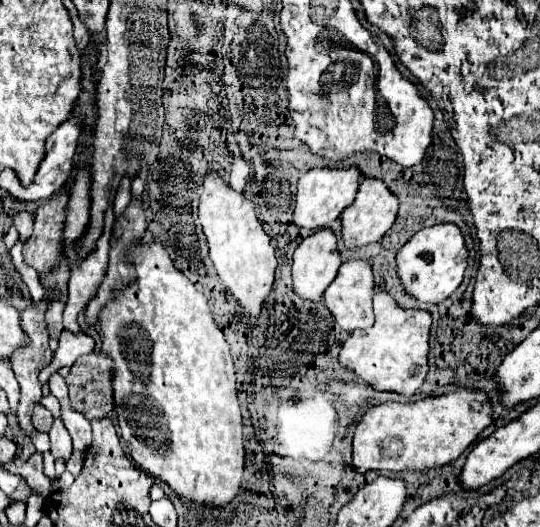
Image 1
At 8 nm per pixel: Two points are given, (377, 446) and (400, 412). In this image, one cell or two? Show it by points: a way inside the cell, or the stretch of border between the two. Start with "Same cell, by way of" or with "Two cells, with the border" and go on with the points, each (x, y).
Same cell, by way of (386, 427)

